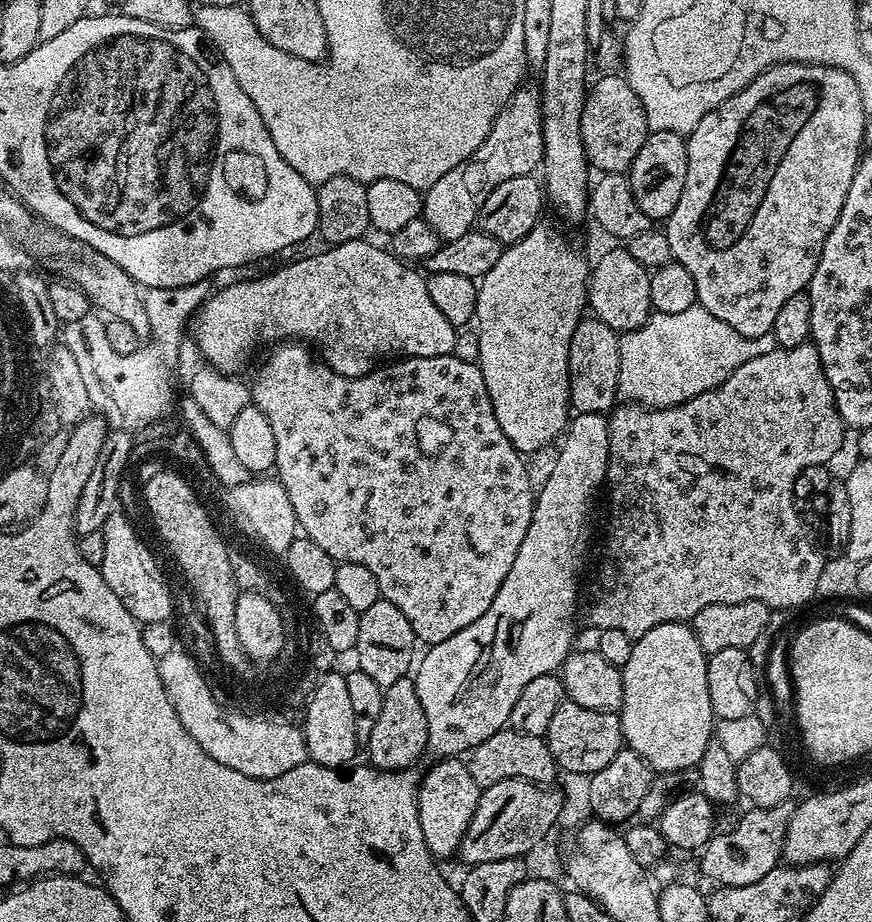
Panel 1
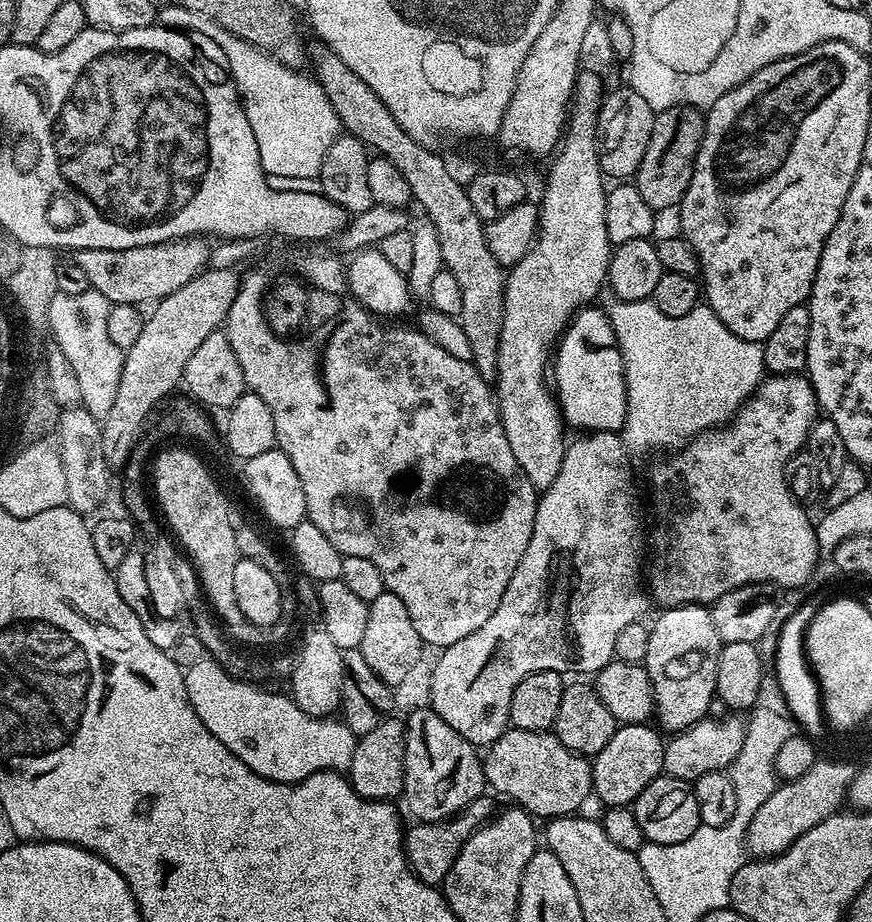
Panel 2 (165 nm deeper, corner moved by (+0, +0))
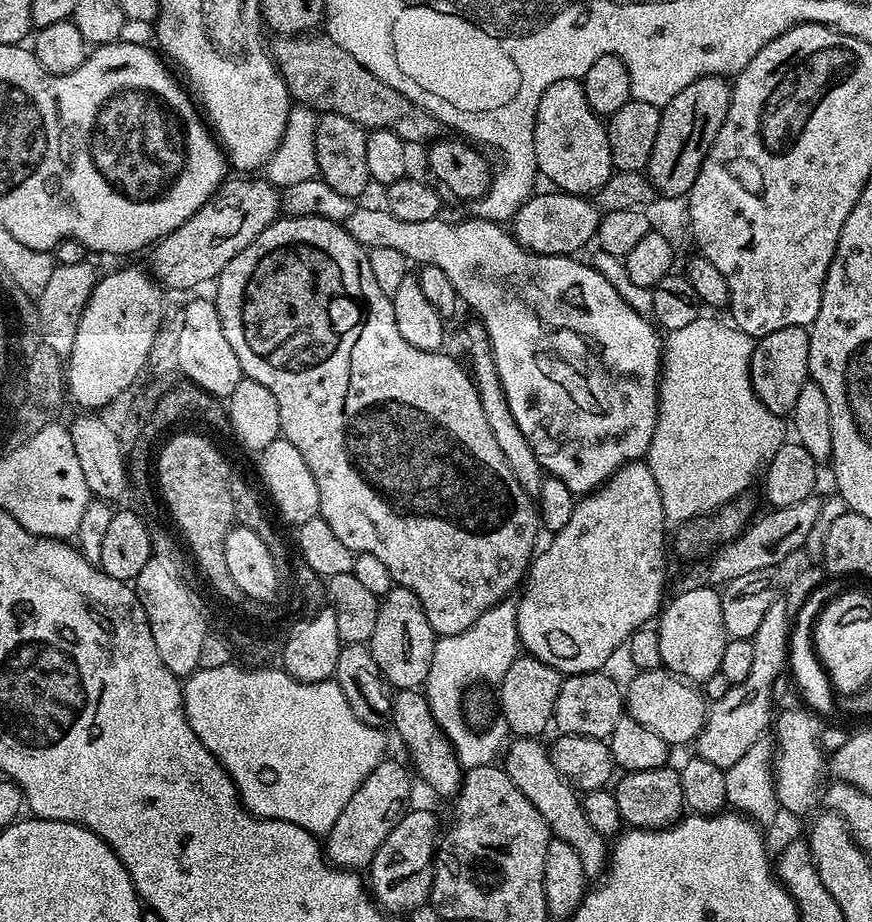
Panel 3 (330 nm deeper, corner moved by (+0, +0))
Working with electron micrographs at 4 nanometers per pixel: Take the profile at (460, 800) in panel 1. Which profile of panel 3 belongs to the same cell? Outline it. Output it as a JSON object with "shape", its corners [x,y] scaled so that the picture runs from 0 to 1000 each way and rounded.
{"shape":[[[460,746],[450,756],[448,789],[454,789],[468,820],[472,823],[471,832],[476,841],[486,845],[486,850],[505,863],[522,864],[528,857],[530,834],[518,806],[511,802],[508,792],[498,783],[498,774],[491,765],[490,754],[476,746]]]}

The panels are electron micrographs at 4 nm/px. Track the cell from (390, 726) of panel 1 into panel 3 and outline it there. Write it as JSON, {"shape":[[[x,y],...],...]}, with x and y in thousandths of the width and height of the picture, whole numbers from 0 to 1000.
{"shape":[[[442,822],[433,831],[429,831],[429,835],[424,835],[424,839],[420,839],[415,852],[406,857],[406,866],[397,870],[392,883],[388,883],[388,892],[383,892],[383,896],[374,903],[374,928],[384,940],[421,943],[429,926],[433,926],[433,918],[443,913],[447,900],[452,900],[464,881],[469,880],[468,867],[472,863],[475,842],[464,833],[456,825]]]}

